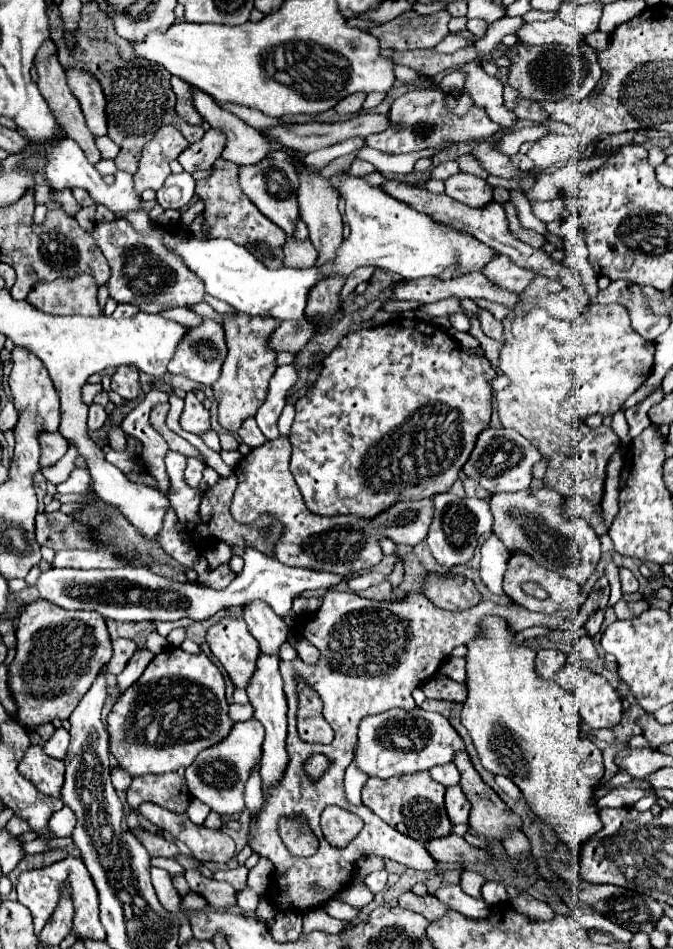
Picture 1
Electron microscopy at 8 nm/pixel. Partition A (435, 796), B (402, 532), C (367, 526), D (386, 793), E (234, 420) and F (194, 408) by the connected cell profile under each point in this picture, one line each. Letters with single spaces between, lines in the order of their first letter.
A D
B C
E
F

